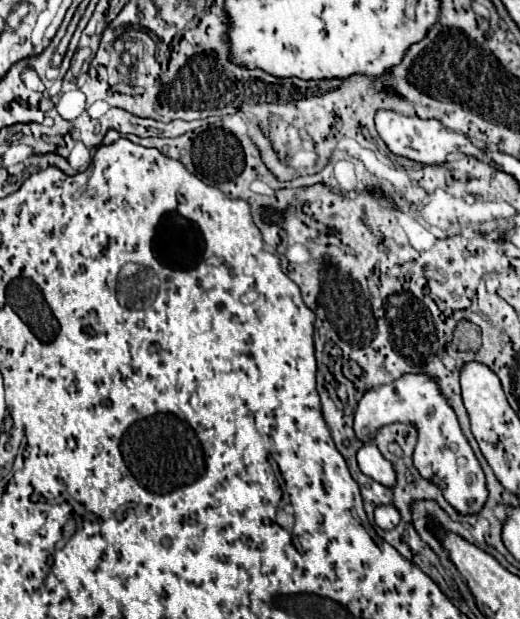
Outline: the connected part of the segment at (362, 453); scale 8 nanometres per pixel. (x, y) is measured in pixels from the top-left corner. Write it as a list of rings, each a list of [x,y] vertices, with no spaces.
[[[366,443],[358,451],[358,467],[364,475],[370,475],[384,487],[394,487],[394,465],[388,459],[384,459],[384,455],[378,451],[374,443]]]

